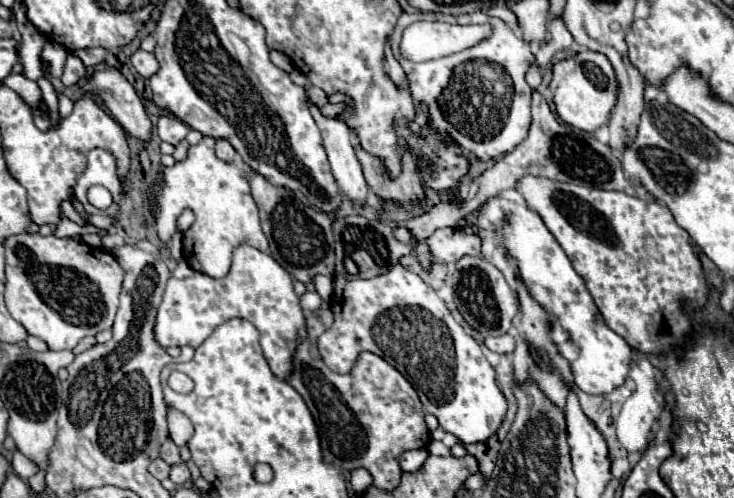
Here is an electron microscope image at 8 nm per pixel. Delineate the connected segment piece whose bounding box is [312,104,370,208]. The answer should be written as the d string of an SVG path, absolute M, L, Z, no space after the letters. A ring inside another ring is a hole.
M312 104L312 116L322 132L324 148L328 154L328 162L332 168L332 176L336 178L342 194L352 200L356 206L366 206L368 200L368 184L362 176L360 162L350 142L350 130L346 124L340 124L338 118L326 118Z

